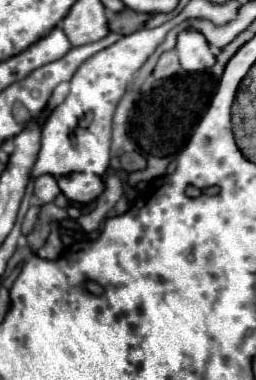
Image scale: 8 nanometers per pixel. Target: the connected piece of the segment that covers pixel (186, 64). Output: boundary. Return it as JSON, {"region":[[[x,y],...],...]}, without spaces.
{"region":[[[186,28],[178,34],[176,52],[180,56],[180,66],[186,72],[200,72],[216,62],[214,54],[208,48],[206,38],[194,28]]]}

